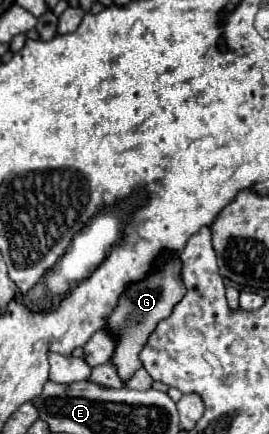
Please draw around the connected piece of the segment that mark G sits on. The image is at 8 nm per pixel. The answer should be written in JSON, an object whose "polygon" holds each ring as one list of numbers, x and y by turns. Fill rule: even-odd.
{"polygon":[[162,250,160,256,154,260,148,276,142,278,140,282,132,282,126,286,126,290,118,298,116,308,104,322,104,330,108,330,116,340,116,348,110,358,110,364,116,366,116,372,124,384,134,376,136,370,142,368,140,352,144,350,144,346,146,346,150,334,156,330,158,322,168,318,172,314,174,306,186,294,186,286,182,282,180,270,182,270,180,256,176,256,170,250]]}

